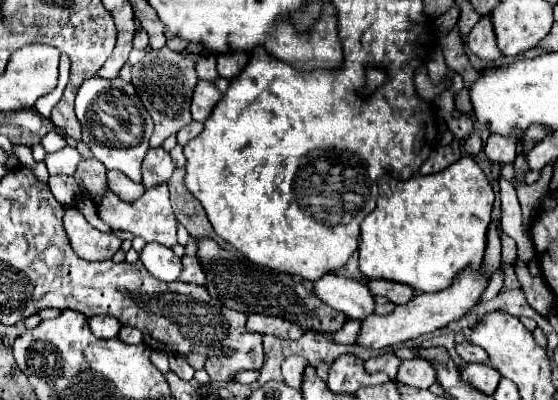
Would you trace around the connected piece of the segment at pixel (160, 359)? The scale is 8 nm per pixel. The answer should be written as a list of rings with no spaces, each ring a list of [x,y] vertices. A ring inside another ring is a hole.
[[[154,350],[152,352],[152,364],[160,370],[160,372],[168,372],[170,366],[168,366],[168,354],[166,352],[160,352],[160,350]]]

